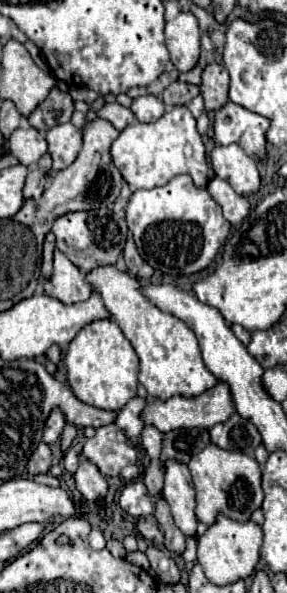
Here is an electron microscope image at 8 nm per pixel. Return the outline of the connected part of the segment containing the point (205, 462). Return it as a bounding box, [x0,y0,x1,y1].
[187,443,263,525]

